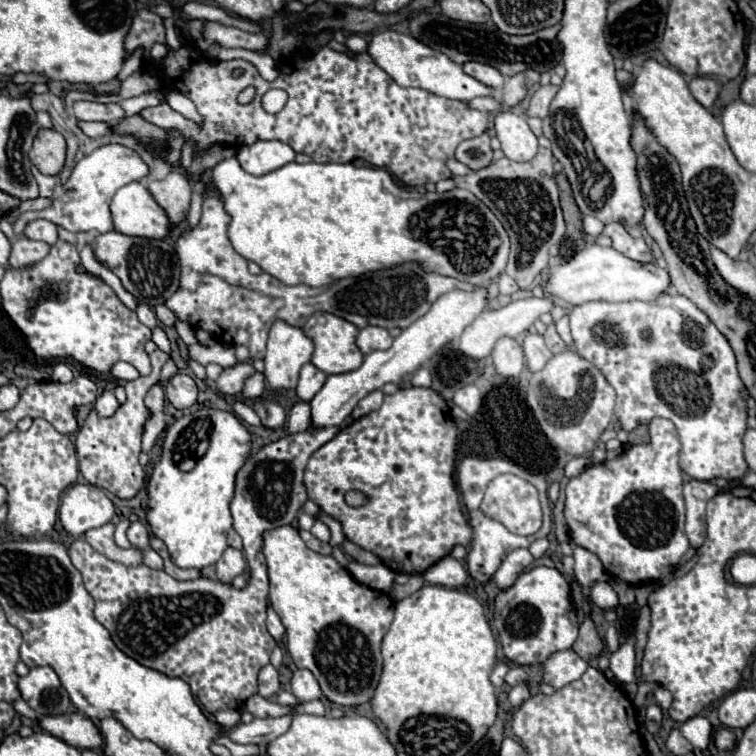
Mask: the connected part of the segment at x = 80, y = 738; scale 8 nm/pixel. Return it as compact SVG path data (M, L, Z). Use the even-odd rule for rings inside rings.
M67 712L61 716L43 716L37 718L41 730L45 730L47 734L75 746L75 748L89 748L89 750L97 750L103 746L103 738L99 736L99 728L95 728L95 724L77 712Z

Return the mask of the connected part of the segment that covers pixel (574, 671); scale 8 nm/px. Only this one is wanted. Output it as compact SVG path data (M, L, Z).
M573 650L555 652L547 662L543 670L543 682L551 684L553 688L563 688L571 684L573 680L579 680L583 672L587 670L587 662L581 660Z

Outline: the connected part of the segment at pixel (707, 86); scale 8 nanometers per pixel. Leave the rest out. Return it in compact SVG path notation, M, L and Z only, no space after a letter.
M697 76L697 78L693 78L693 80L689 82L689 90L691 90L691 94L695 96L695 100L697 100L701 106L705 106L705 108L709 108L709 106L715 102L717 94L719 94L717 82L711 80L711 78L707 78L707 76Z

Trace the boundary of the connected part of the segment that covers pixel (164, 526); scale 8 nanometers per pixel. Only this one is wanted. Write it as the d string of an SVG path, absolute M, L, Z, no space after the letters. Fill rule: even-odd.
M199 408L179 418L173 426L167 428L163 440L161 460L155 464L153 474L147 484L149 506L147 522L151 532L161 538L171 554L171 560L179 568L207 568L219 560L227 548L227 532L233 526L231 518L231 500L235 492L235 476L245 464L251 452L251 434L245 424L231 412L215 408Z

